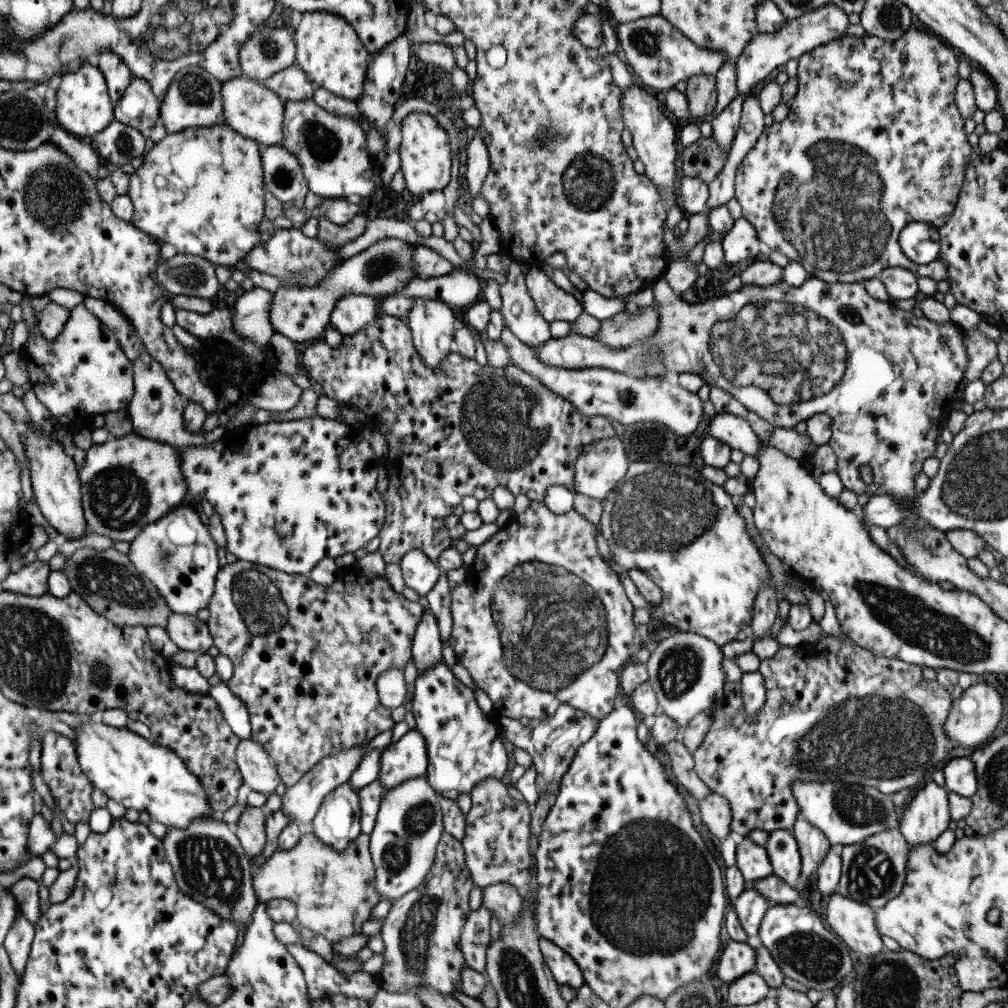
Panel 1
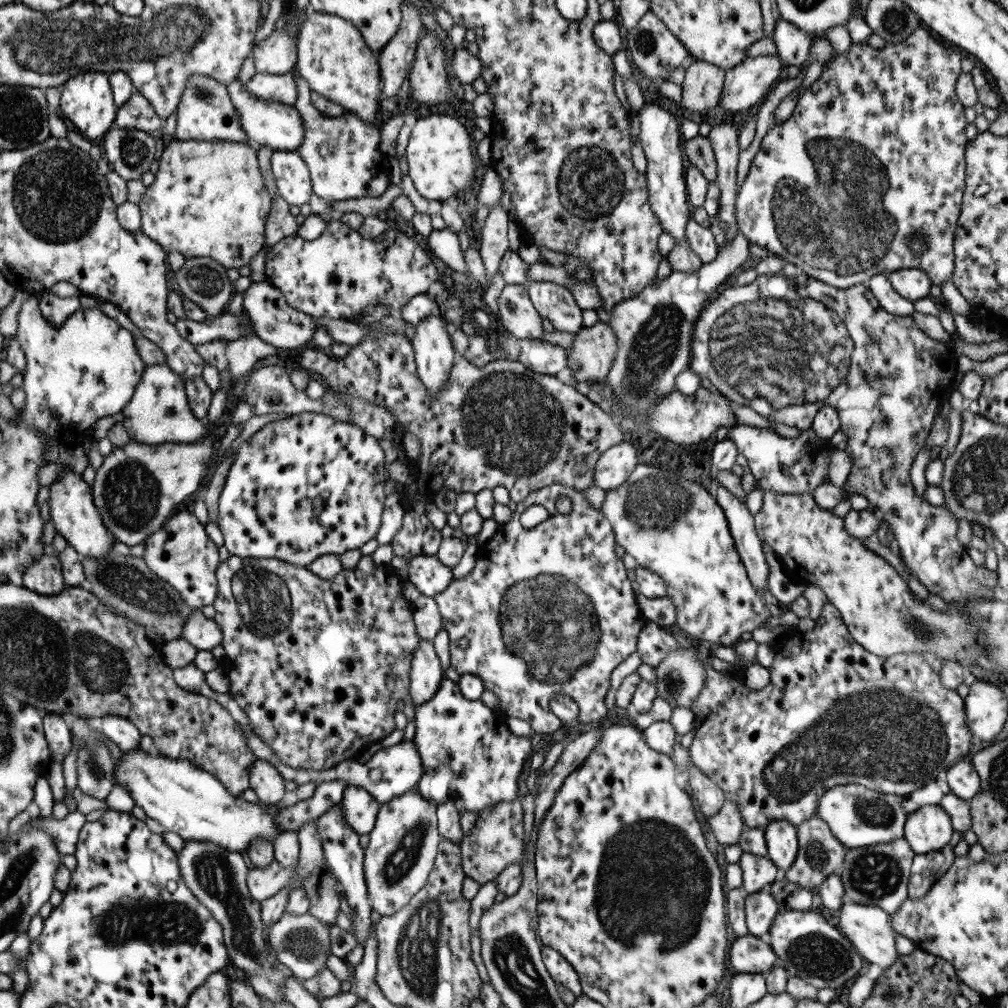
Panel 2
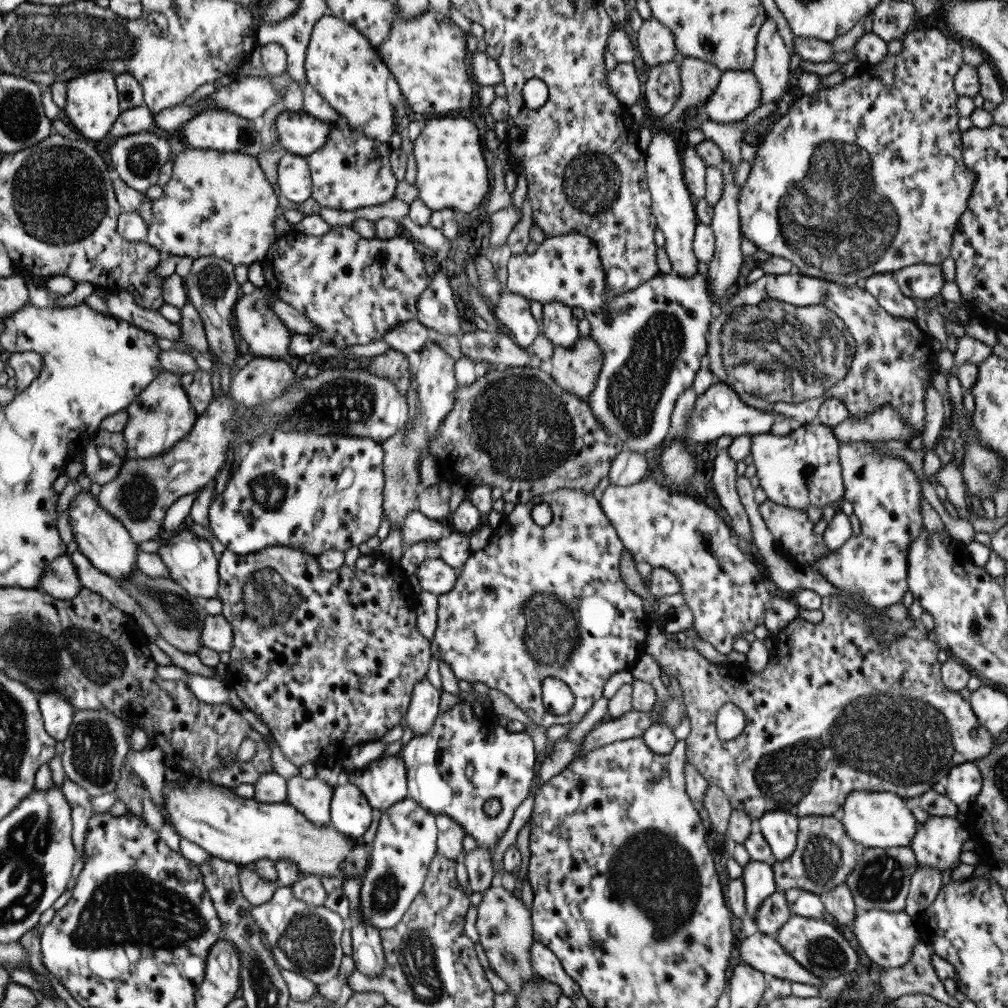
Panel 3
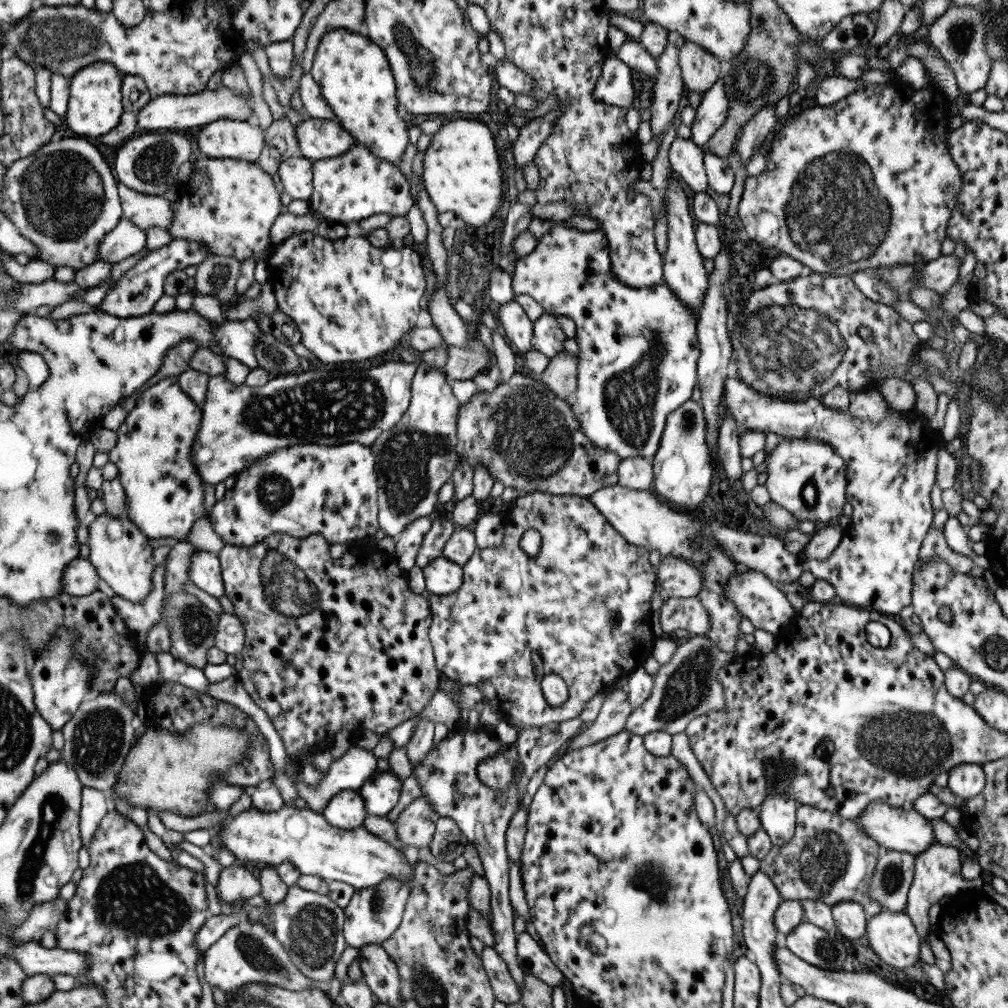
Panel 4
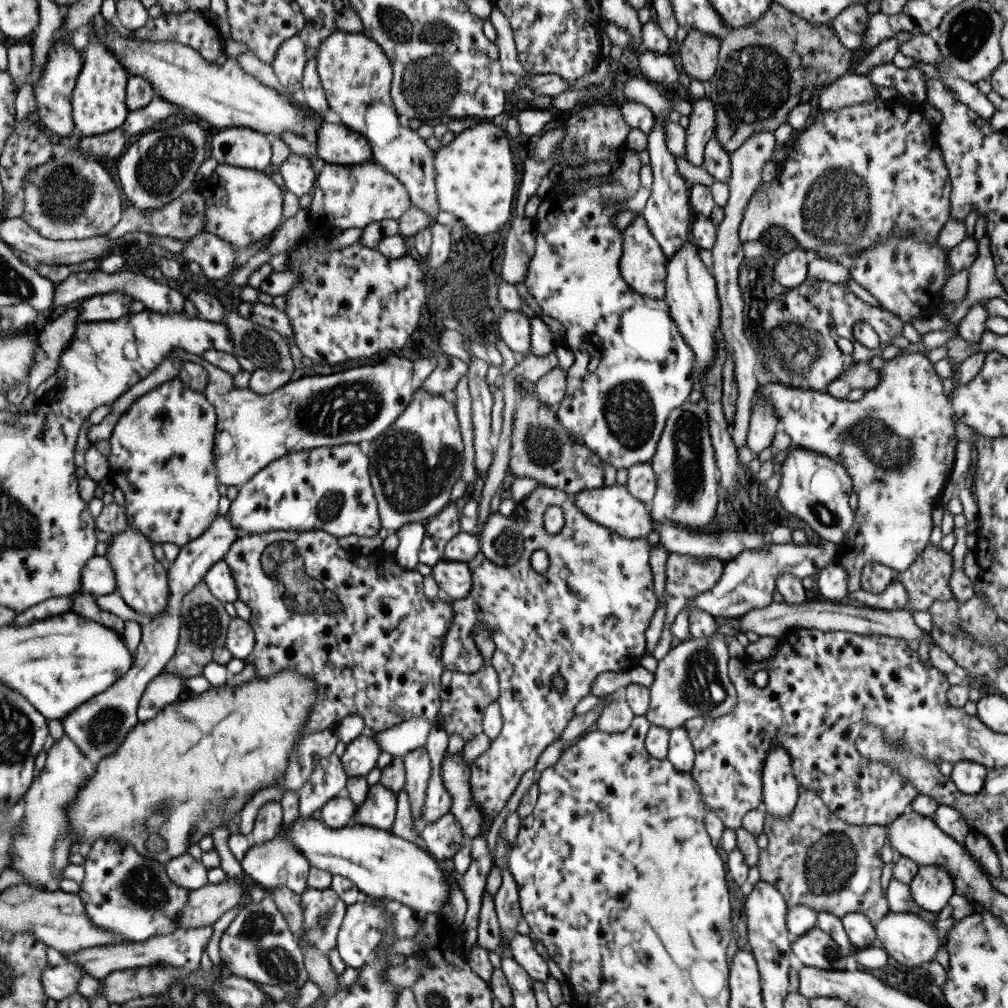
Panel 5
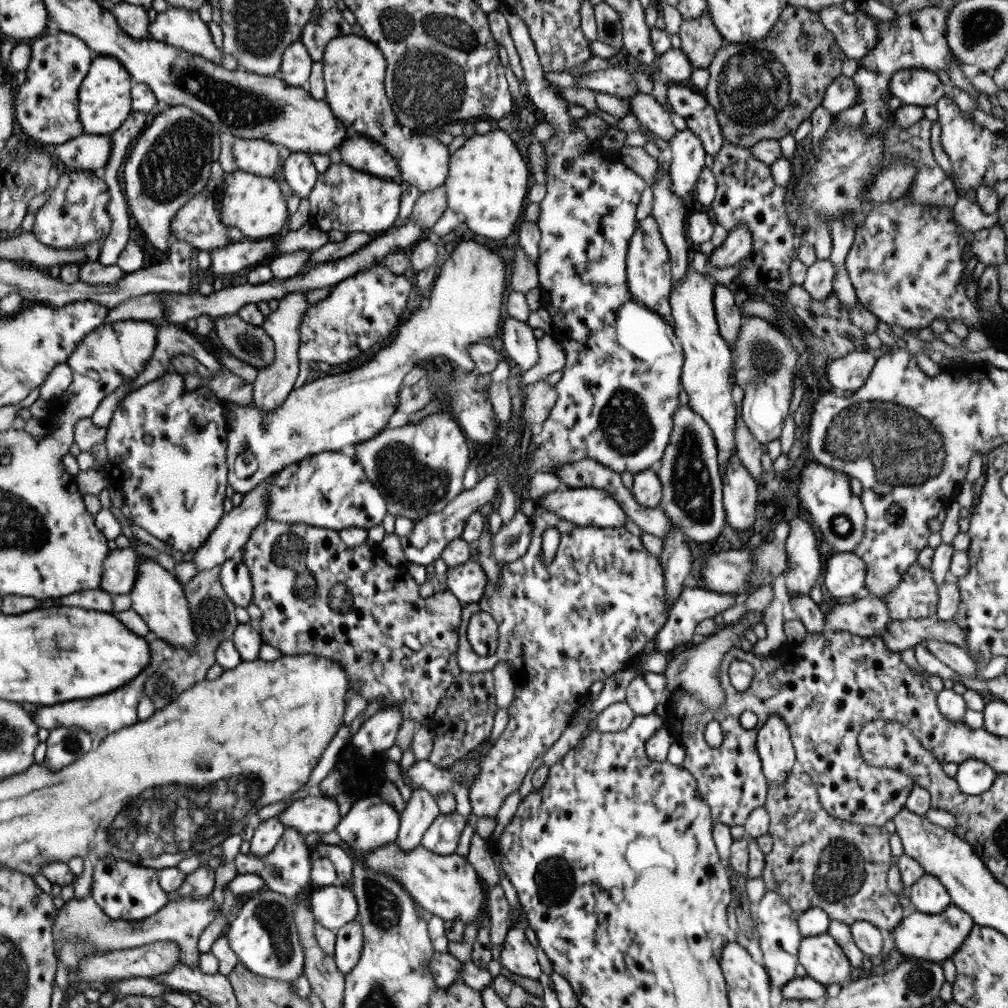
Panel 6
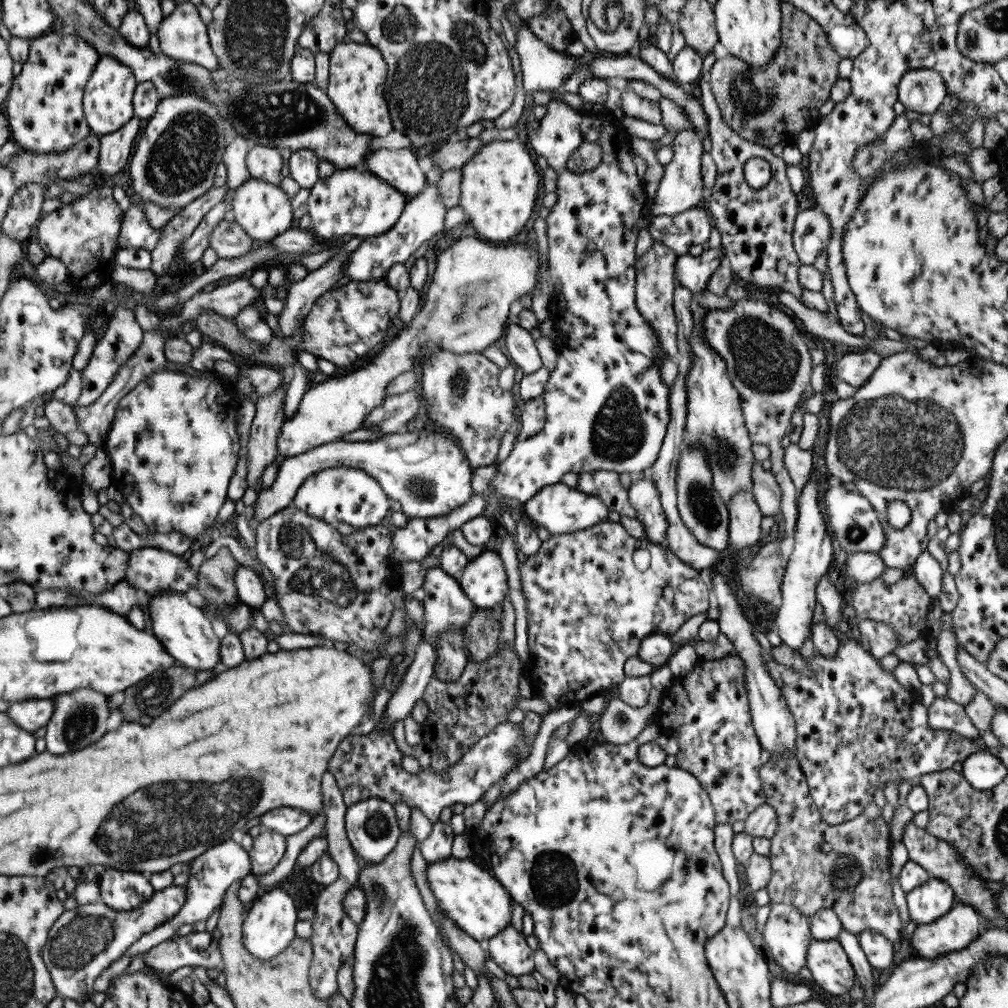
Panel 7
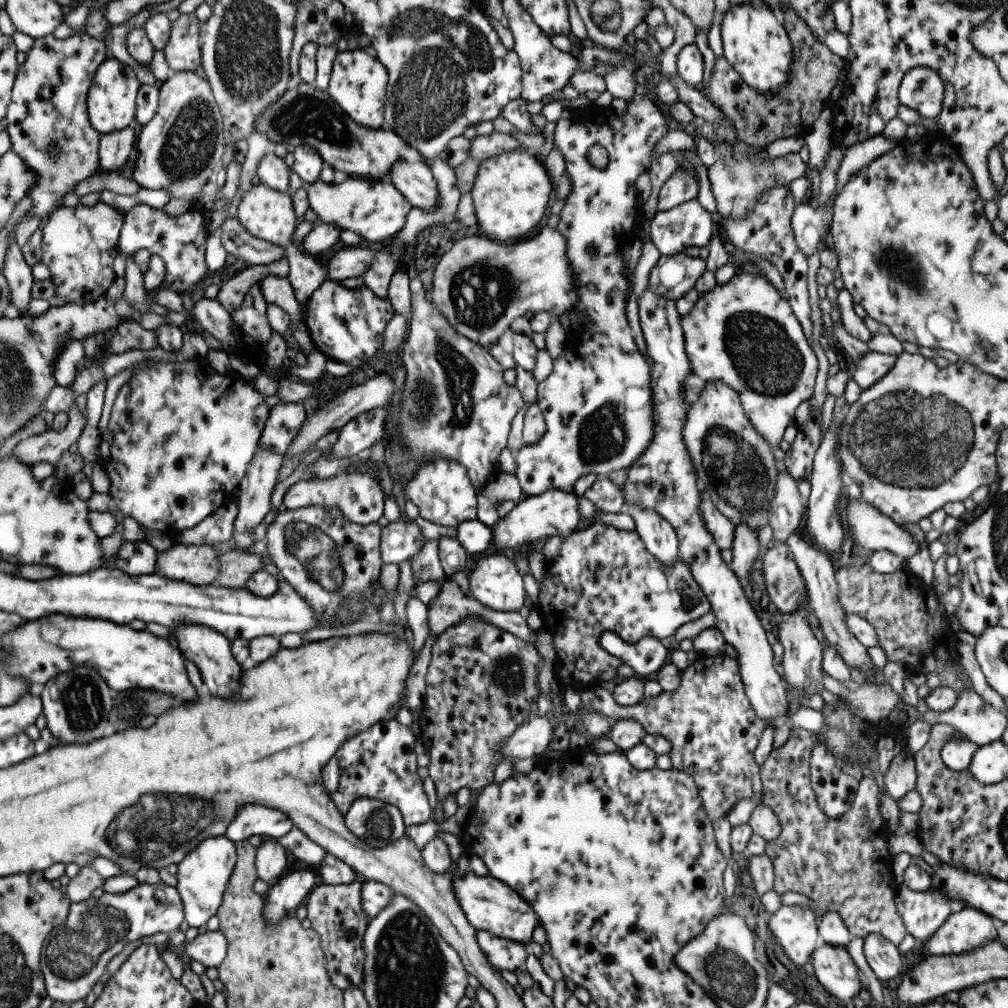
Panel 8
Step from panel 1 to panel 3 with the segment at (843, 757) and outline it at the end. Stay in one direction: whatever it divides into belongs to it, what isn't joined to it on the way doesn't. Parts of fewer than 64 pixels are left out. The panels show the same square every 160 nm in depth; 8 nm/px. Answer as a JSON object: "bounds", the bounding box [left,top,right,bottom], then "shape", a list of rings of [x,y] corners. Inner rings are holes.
{"bounds":[644,597,997,819],"shape":[[[833,597],[820,598],[822,619],[818,623],[811,623],[802,617],[795,617],[790,623],[780,628],[774,635],[774,643],[769,660],[761,672],[753,673],[749,668],[737,673],[737,668],[731,664],[713,664],[707,661],[693,647],[685,648],[676,640],[666,638],[666,634],[656,625],[655,618],[649,616],[644,638],[644,654],[653,658],[660,670],[668,677],[673,676],[678,686],[683,690],[683,702],[686,715],[690,722],[689,734],[684,738],[684,757],[699,771],[699,774],[708,781],[716,784],[728,798],[730,807],[742,810],[751,819],[758,819],[771,810],[783,810],[796,817],[807,815],[827,816],[837,815],[844,803],[845,797],[851,791],[892,792],[898,797],[917,798],[927,792],[940,778],[945,778],[950,768],[957,764],[966,763],[973,759],[980,759],[988,755],[997,745],[993,742],[993,735],[983,728],[970,704],[965,702],[958,692],[945,688],[940,679],[940,663],[937,661],[937,651],[932,638],[914,640],[906,636],[898,636],[892,642],[876,642],[876,634],[868,628],[863,615],[840,603]],[[723,703],[734,704],[744,716],[743,730],[731,740],[717,738],[714,720],[716,710]]]}

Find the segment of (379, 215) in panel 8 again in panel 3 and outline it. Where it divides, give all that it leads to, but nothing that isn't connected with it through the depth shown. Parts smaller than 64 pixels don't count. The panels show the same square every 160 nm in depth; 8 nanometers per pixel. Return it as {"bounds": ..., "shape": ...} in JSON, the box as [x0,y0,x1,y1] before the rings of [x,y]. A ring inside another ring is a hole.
{"bounds":[305,123,398,211],"shape":[[[334,123],[330,124],[324,145],[305,157],[310,170],[311,198],[319,204],[321,209],[334,208],[342,211],[355,211],[358,208],[387,203],[394,197],[398,181],[393,176],[388,163],[390,151],[389,143],[371,140],[359,131],[354,131],[347,123],[342,127],[337,127]]]}

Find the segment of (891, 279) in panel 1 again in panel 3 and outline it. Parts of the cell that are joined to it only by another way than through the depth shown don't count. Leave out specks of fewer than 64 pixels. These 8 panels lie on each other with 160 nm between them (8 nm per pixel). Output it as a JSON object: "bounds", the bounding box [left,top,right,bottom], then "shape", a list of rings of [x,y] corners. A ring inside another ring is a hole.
{"bounds":[893,264,945,298],"shape":[[[913,264],[893,272],[894,281],[907,298],[939,298],[939,289],[945,283],[939,264]]]}

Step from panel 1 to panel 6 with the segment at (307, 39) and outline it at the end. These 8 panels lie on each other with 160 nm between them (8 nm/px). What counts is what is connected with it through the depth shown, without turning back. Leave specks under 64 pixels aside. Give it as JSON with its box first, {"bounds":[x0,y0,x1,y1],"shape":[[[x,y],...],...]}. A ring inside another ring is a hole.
{"bounds":[320,33,449,193],"shape":[[[353,33],[330,38],[320,61],[325,88],[323,99],[333,116],[345,128],[351,128],[359,136],[378,142],[395,161],[400,181],[415,186],[421,193],[441,186],[447,174],[449,151],[433,136],[402,135],[401,126],[384,92],[386,62],[377,45]]]}

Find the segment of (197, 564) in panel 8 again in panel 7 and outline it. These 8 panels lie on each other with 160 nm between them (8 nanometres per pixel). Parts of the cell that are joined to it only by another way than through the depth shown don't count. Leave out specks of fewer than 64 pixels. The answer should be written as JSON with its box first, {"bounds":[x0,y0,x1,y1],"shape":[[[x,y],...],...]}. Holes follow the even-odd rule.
{"bounds":[122,547,197,593],"shape":[[[146,547],[129,551],[127,563],[122,580],[145,592],[183,593],[197,582],[197,572],[189,567],[188,560],[161,549]]]}

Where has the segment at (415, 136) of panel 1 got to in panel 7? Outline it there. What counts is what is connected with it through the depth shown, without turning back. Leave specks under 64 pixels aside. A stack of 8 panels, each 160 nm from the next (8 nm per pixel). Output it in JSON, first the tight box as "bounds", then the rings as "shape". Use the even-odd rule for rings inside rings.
{"bounds":[459,139,541,242],"shape":[[[515,139],[492,140],[478,148],[460,169],[459,202],[463,209],[467,222],[471,222],[473,228],[477,228],[477,234],[481,240],[486,242],[499,242],[507,240],[519,234],[531,218],[531,212],[535,208],[537,188],[541,185],[541,176],[536,163],[531,160],[531,151],[524,144]]]}

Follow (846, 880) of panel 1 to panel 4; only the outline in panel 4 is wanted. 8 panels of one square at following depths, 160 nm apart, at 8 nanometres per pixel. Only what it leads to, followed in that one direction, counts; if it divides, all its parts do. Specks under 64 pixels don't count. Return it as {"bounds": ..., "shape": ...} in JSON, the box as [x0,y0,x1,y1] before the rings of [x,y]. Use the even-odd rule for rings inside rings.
{"bounds":[867,850,914,913],"shape":[[[881,850],[867,883],[867,897],[875,898],[882,910],[897,913],[906,907],[914,871],[914,856],[908,852]]]}

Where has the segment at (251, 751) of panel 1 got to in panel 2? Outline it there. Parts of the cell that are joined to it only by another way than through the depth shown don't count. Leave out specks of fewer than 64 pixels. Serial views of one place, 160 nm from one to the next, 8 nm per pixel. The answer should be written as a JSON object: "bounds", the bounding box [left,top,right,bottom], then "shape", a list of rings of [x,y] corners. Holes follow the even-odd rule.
{"bounds":[248,759,285,804],"shape":[[[255,759],[250,764],[248,788],[256,794],[258,801],[265,804],[276,804],[285,789],[283,770],[270,761]]]}

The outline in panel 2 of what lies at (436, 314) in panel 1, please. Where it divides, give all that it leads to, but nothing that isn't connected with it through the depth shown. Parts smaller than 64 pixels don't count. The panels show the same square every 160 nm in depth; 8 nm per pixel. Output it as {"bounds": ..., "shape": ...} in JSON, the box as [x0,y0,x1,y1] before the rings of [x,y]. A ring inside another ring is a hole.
{"bounds":[410,315,457,399],"shape":[[[429,315],[414,328],[410,345],[414,352],[416,375],[425,386],[430,399],[436,399],[436,394],[448,379],[457,353],[453,350],[440,315]]]}

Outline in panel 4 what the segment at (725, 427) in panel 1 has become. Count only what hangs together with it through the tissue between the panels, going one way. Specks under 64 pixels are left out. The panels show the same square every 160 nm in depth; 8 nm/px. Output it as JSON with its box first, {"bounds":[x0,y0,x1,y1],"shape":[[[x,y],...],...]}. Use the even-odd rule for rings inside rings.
{"bounds":[765,438,847,527],"shape":[[[780,438],[779,444],[765,453],[765,488],[769,493],[771,502],[790,512],[798,521],[809,520],[818,527],[829,526],[837,523],[837,518],[842,514],[841,507],[845,504],[845,488],[847,484],[846,467],[843,460],[835,454],[831,446],[819,440],[799,440],[799,438]]]}

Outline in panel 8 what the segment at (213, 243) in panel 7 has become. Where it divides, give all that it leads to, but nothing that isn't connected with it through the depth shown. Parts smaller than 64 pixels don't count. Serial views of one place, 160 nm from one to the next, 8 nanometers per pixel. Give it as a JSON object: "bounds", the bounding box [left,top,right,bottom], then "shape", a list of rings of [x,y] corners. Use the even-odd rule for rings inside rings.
{"bounds":[220,218,286,265],"shape":[[[233,218],[220,224],[220,241],[227,254],[241,258],[250,265],[269,264],[286,256],[285,248],[251,236]]]}

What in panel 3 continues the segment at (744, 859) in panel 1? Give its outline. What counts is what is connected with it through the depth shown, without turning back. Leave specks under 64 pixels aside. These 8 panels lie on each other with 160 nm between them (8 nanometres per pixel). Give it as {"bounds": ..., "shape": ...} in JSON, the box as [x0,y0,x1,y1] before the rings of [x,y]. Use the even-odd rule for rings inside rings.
{"bounds":[740,860,777,924],"shape":[[[750,860],[742,866],[740,879],[744,886],[744,918],[755,924],[755,913],[759,910],[761,902],[777,891],[772,866],[767,861]]]}

